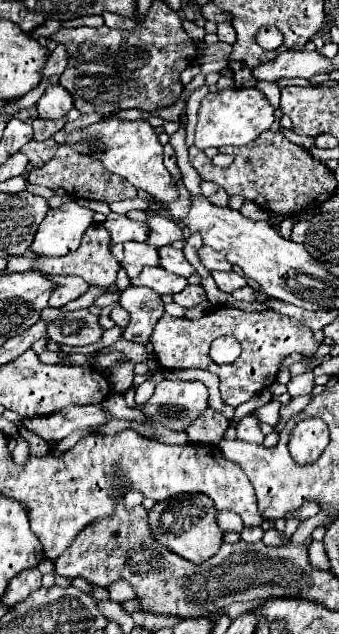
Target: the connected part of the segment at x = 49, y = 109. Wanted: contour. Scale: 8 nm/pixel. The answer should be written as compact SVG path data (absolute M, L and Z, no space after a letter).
M53 85L47 93L37 101L37 113L41 119L61 119L73 109L73 97L61 87Z

